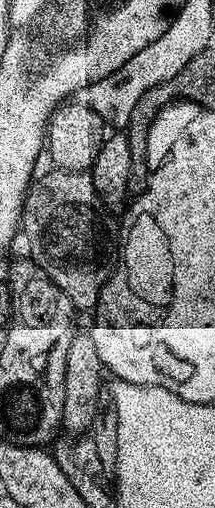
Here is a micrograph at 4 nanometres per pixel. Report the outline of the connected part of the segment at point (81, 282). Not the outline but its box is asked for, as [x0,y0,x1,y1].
[20,168,119,311]

